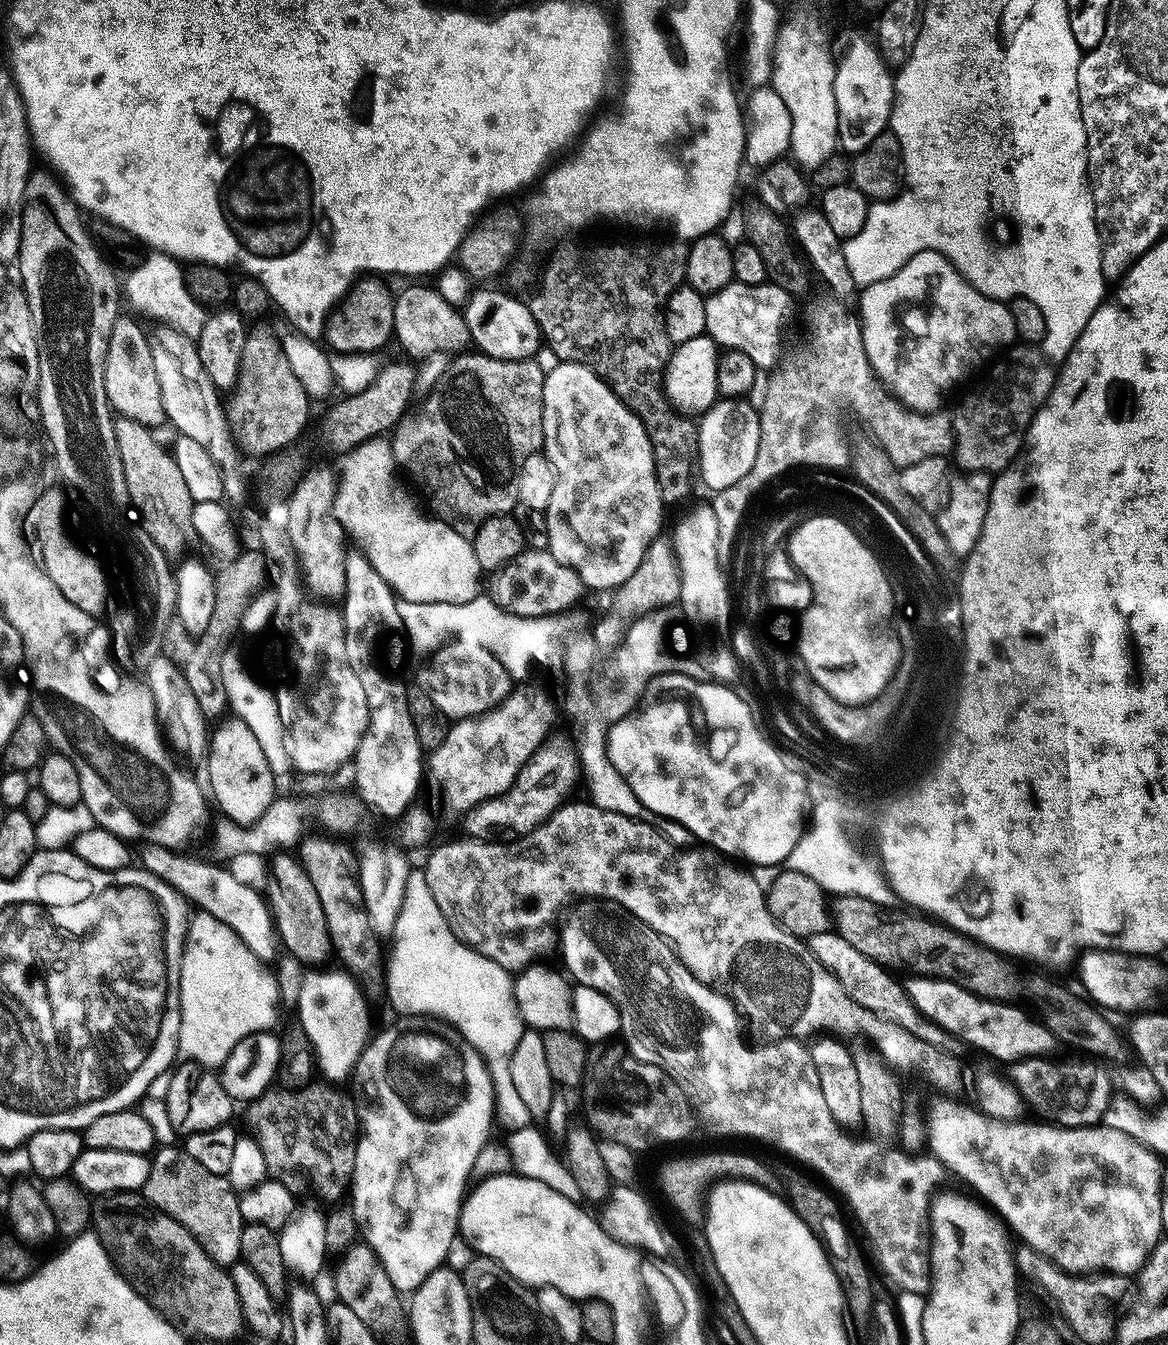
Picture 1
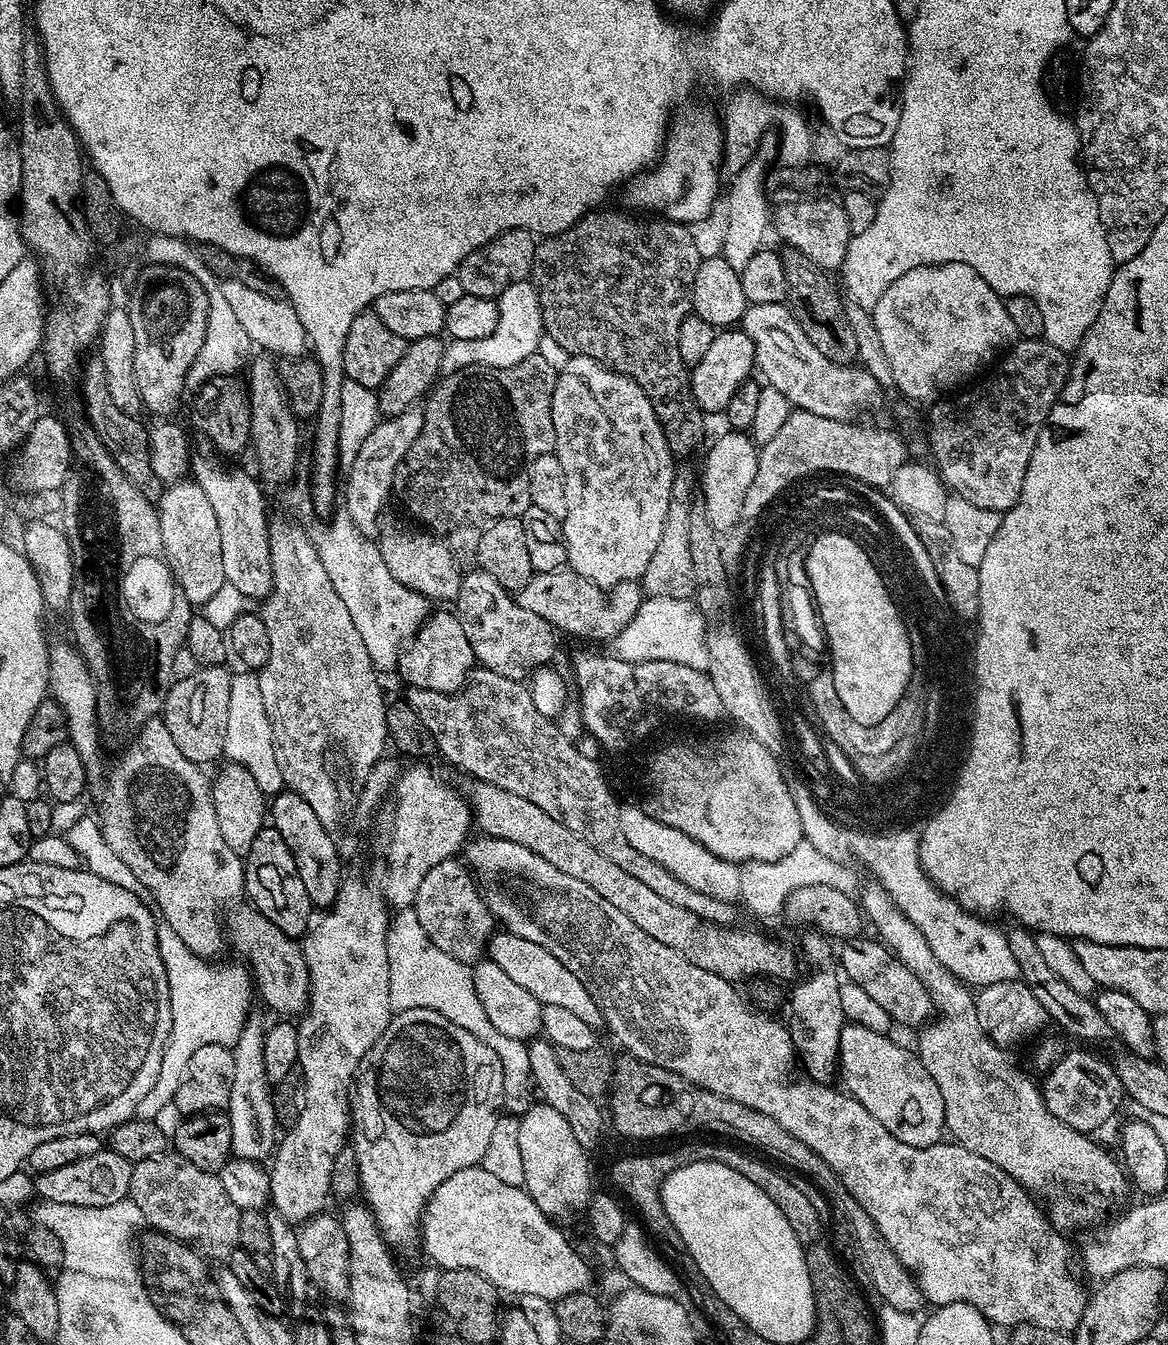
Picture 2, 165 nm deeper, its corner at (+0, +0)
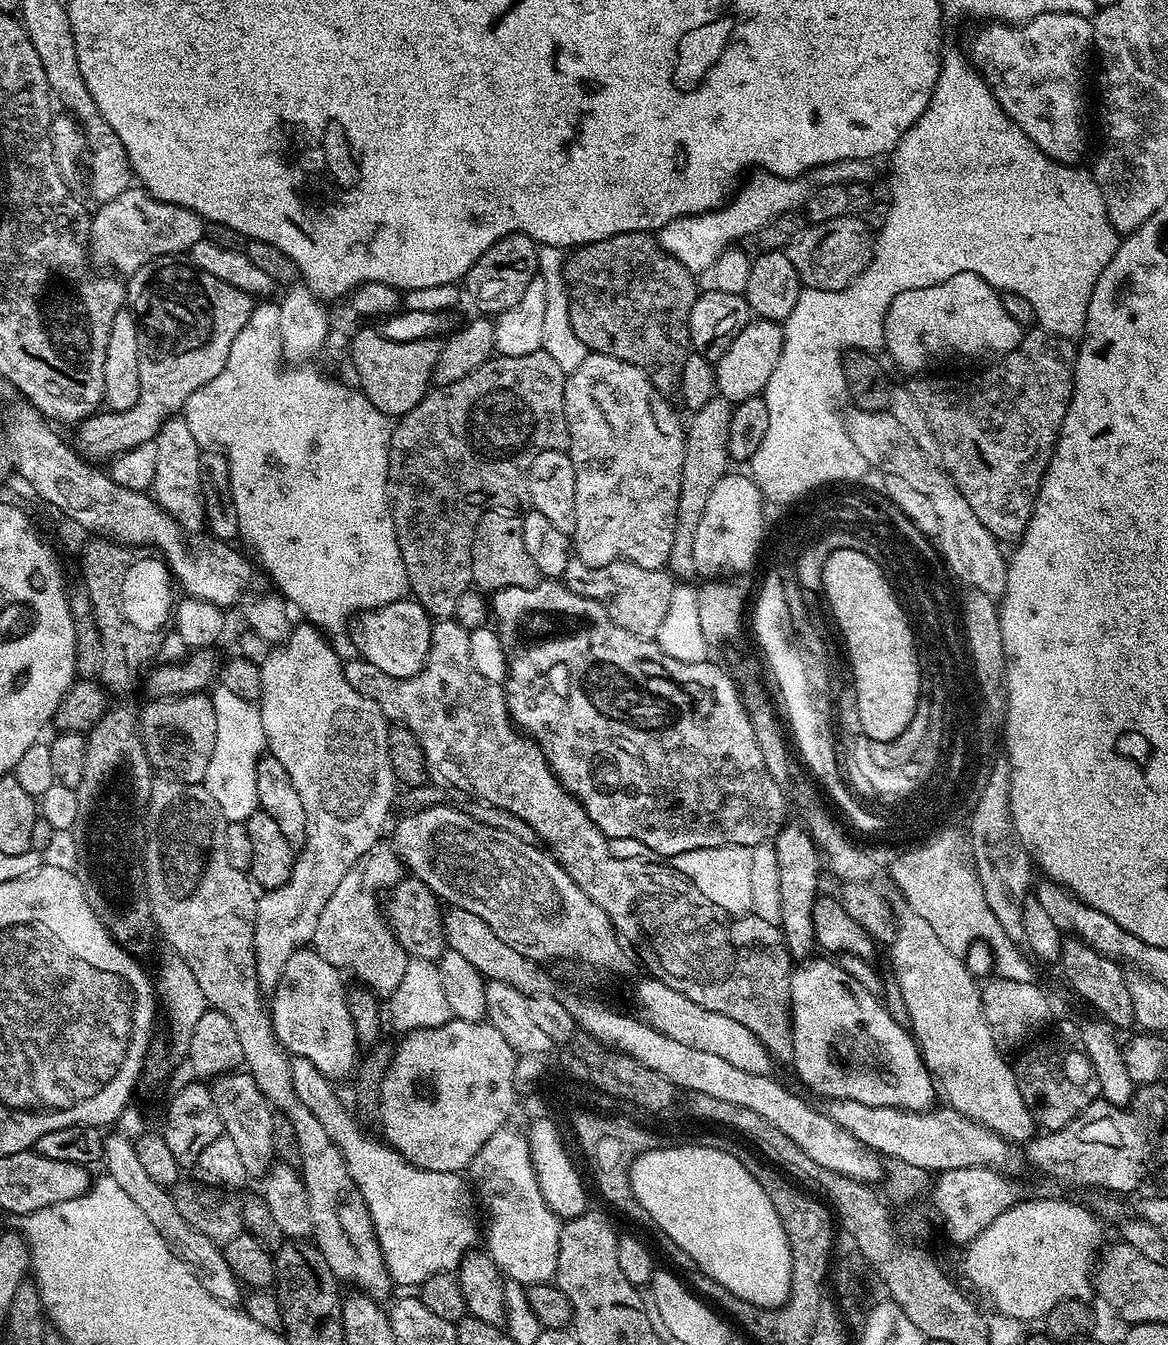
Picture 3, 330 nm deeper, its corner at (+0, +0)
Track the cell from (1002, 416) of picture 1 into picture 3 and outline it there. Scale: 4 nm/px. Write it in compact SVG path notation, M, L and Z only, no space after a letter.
M1036 326L1025 331L1010 354L989 363L985 372L969 380L959 380L956 376L920 374L909 379L912 381L907 381L906 387L914 394L914 402L918 402L922 414L926 414L930 422L930 430L934 430L934 438L938 438L939 463L951 476L966 502L970 502L970 510L978 514L978 522L982 522L982 526L986 526L986 530L990 530L990 534L994 534L998 541L1019 542L1024 537L1040 483L1056 449L1060 427L1070 406L1077 351L1077 345L1065 336L1055 336Z

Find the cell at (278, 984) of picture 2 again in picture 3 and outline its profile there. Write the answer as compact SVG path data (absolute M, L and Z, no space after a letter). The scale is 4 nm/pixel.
M305 946L296 949L294 966L282 970L282 978L278 982L275 992L270 996L270 1015L272 1017L272 1029L278 1038L278 1042L285 1052L292 1056L301 1056L310 1062L329 1081L337 1082L344 1075L351 1073L358 1063L358 1041L356 1027L352 1021L352 1015L348 1009L348 992L344 988L344 977L340 969L335 968L330 962L311 947Z

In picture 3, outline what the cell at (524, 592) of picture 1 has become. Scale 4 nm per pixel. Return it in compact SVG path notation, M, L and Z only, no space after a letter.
M575 558L566 566L562 583L574 594L582 594L582 598L611 606L618 613L623 628L647 640L658 634L662 618L666 618L666 610L670 610L674 587L673 577L664 568L646 570L646 566L638 566L629 560L615 560L606 566L590 566Z

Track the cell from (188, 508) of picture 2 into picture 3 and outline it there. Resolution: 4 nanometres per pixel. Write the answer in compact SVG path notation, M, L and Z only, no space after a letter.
M182 416L167 420L156 435L157 469L152 483L152 496L161 508L167 510L175 520L179 521L185 533L193 534L205 527L205 500L201 490L202 449L194 434Z

